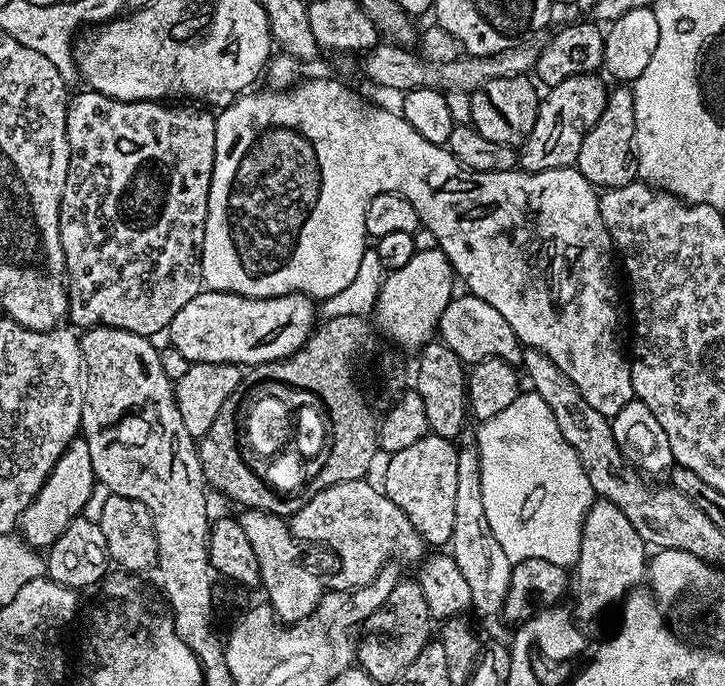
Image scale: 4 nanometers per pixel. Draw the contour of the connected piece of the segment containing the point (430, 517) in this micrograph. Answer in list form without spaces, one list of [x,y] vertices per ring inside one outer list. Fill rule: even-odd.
[[[427,435],[418,438],[414,446],[398,450],[387,457],[382,491],[410,518],[414,530],[424,539],[425,545],[447,545],[454,534],[454,502],[458,487],[458,448],[453,441],[441,436]]]

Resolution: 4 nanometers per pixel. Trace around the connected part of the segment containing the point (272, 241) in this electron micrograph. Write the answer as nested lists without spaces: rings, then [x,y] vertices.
[[[301,79],[299,82],[291,85],[287,90],[267,90],[268,92],[249,91],[247,94],[237,95],[231,104],[221,107],[216,116],[216,137],[214,138],[214,170],[210,178],[210,194],[208,195],[208,217],[206,218],[206,230],[204,231],[204,241],[202,242],[202,254],[200,261],[202,262],[202,278],[204,279],[203,287],[210,292],[233,292],[239,296],[249,296],[250,298],[274,298],[275,296],[285,296],[291,292],[300,292],[303,296],[311,296],[313,300],[322,302],[326,298],[330,298],[334,294],[338,294],[341,290],[346,290],[346,286],[350,286],[354,274],[358,274],[358,266],[362,266],[362,258],[366,249],[370,244],[370,237],[366,228],[366,214],[370,207],[370,202],[377,198],[380,194],[387,192],[396,192],[402,198],[409,200],[410,205],[417,210],[423,231],[428,231],[433,236],[435,247],[441,248],[446,254],[446,258],[452,264],[452,271],[457,277],[464,279],[464,284],[469,293],[478,298],[482,298],[482,302],[490,302],[490,306],[494,306],[494,310],[498,310],[498,314],[502,314],[502,318],[506,318],[506,322],[510,322],[510,330],[514,330],[514,334],[519,338],[521,345],[529,348],[536,348],[538,351],[544,352],[547,358],[553,360],[554,364],[562,370],[570,378],[570,382],[576,384],[576,388],[581,392],[582,398],[594,406],[598,413],[613,417],[628,402],[633,400],[634,393],[632,390],[632,365],[629,357],[626,355],[626,344],[620,341],[620,312],[612,305],[612,300],[616,300],[620,296],[620,292],[616,288],[612,288],[612,256],[613,247],[612,240],[608,236],[608,231],[602,220],[602,210],[600,209],[600,197],[597,189],[586,179],[577,168],[555,168],[554,170],[542,170],[541,172],[526,172],[523,170],[513,170],[510,172],[473,172],[472,169],[464,167],[457,160],[453,152],[449,152],[443,144],[435,144],[426,138],[422,138],[422,134],[418,134],[418,130],[414,130],[414,126],[410,126],[410,122],[399,111],[387,112],[384,108],[368,108],[366,109],[363,102],[358,98],[357,94],[351,92],[346,85],[340,80],[307,80]]]

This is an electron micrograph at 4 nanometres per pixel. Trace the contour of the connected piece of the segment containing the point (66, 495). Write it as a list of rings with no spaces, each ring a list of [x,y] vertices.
[[[83,438],[73,440],[62,458],[58,458],[54,470],[46,478],[42,490],[38,490],[34,502],[30,502],[30,506],[26,506],[20,515],[18,528],[23,539],[37,550],[51,548],[62,530],[66,530],[66,526],[70,526],[70,522],[83,513],[86,498],[90,498],[90,492],[97,482],[94,466],[90,466],[90,446],[86,446]]]

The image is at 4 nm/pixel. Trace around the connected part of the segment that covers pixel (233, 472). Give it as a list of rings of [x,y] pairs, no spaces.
[[[225,410],[221,412],[218,418],[214,418],[214,426],[210,426],[210,430],[199,441],[198,451],[205,481],[213,489],[216,487],[222,495],[229,496],[234,503],[244,504],[240,506],[243,506],[245,509],[259,510],[273,516],[291,517],[292,513],[296,512],[296,500],[275,499],[269,481],[263,478],[240,480],[240,468],[242,469],[240,449],[231,447],[234,442],[233,433],[237,425],[237,413],[232,410]]]

